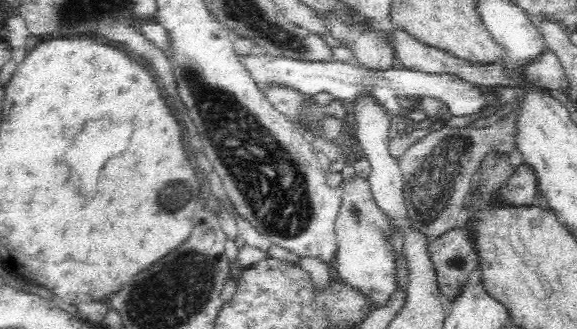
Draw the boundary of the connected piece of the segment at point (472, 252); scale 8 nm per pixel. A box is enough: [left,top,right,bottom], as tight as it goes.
[428,214,482,300]

